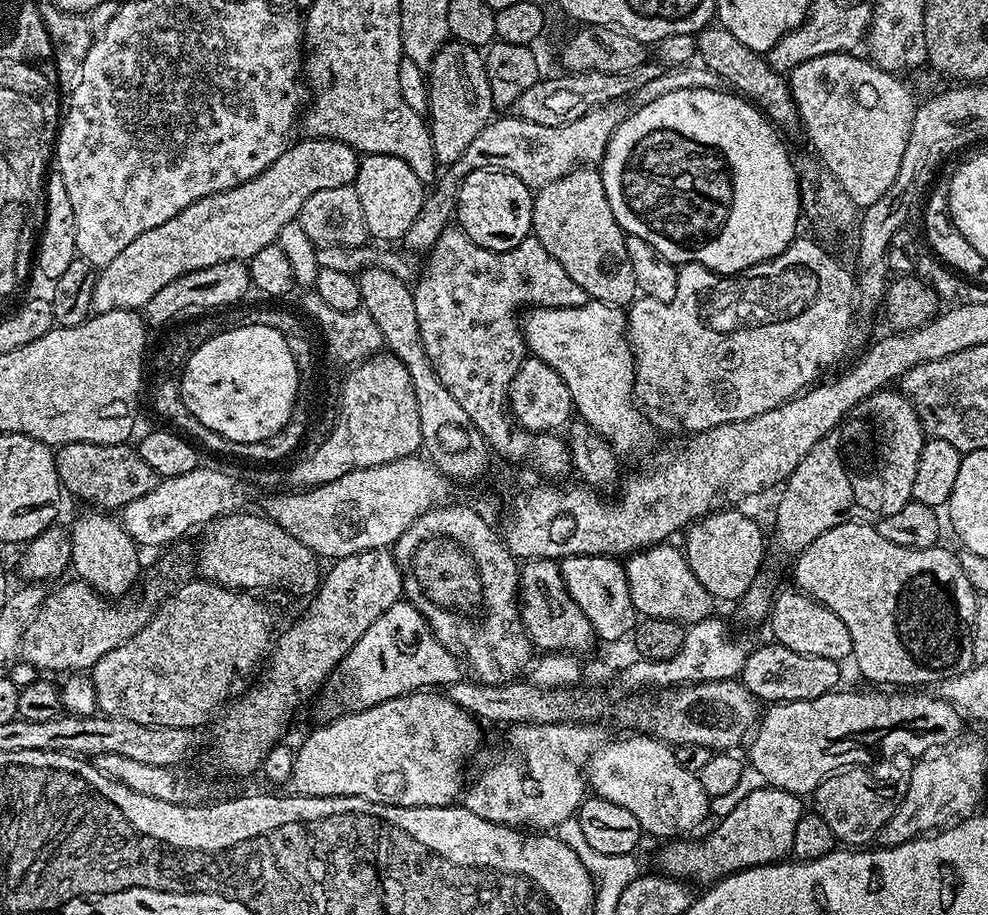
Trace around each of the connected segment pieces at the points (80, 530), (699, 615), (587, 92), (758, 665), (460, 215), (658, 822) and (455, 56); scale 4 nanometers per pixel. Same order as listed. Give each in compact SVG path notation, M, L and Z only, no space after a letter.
M88 510L85 516L80 516L70 527L70 539L72 542L72 563L71 571L75 573L84 583L95 588L102 596L109 598L124 598L136 584L136 579L140 576L140 552L135 540L130 538L130 534L120 523L119 519L110 517L100 510Z
M675 543L656 544L633 552L624 564L626 578L629 580L630 596L637 613L644 618L666 618L685 626L691 626L709 619L713 615L714 597L694 578L688 558Z
M646 60L642 66L636 66L629 72L610 74L609 72L590 71L559 74L554 78L543 77L534 86L527 88L514 102L511 111L526 122L540 126L560 127L585 116L590 110L602 105L623 99L624 95L638 92L646 82L658 78L662 72L659 61Z
M775 642L767 643L749 651L738 677L757 701L768 704L806 702L810 698L822 698L822 694L837 691L841 687L841 661L818 658L818 654L798 654L798 650L790 650Z
M491 168L478 169L466 177L461 184L460 193L456 195L455 219L460 229L478 246L503 254L509 252L514 246L518 246L518 242L522 242L531 233L533 199L533 189L524 185L514 174Z
M634 734L626 740L612 740L609 744L601 743L593 751L588 763L584 765L586 784L595 795L606 798L606 802L615 802L618 806L630 810L638 818L641 833L652 836L672 838L677 834L688 834L708 816L710 797L702 790L702 782L697 773L678 766L672 748L665 741L657 740L651 734Z
M455 38L449 39L448 43L438 50L438 54L434 54L434 62L426 70L426 83L428 86L427 115L430 117L436 162L437 165L447 166L462 157L462 154L469 149L470 142L473 142L483 128L494 119L490 82L486 78L486 66L481 49L470 44L463 44Z

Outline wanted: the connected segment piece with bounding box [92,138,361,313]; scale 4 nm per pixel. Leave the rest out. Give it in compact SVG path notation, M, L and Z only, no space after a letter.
M297 139L270 167L262 170L262 174L250 178L250 182L244 182L242 186L234 186L225 192L210 194L170 218L170 222L162 222L162 226L146 230L146 234L138 234L138 238L134 238L134 242L130 242L130 246L126 246L126 250L122 250L122 254L114 258L114 262L99 269L92 295L93 313L119 308L142 310L150 302L150 298L154 298L154 294L162 290L162 286L174 282L174 278L182 274L202 270L206 266L218 266L218 262L251 260L254 254L258 254L258 250L266 250L266 246L277 243L279 232L299 217L310 194L318 194L318 190L331 190L334 186L352 184L360 162L361 157L356 149L341 140Z

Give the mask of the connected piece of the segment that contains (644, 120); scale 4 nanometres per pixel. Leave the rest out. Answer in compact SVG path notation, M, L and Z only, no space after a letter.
M681 86L674 91L663 94L662 97L648 103L641 103L637 112L629 111L609 139L598 171L602 182L606 186L606 198L610 202L610 210L614 210L614 218L618 218L620 227L630 236L643 238L662 254L671 264L701 264L711 272L718 272L722 276L733 276L735 272L745 272L755 264L765 264L774 259L782 250L791 246L797 239L796 227L802 223L800 204L800 184L793 157L788 157L788 148L780 141L781 133L770 123L767 116L759 107L750 103L744 96L735 91L719 92L716 88L687 88Z

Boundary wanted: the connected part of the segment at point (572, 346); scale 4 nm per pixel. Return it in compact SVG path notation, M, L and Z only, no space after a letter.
M590 299L582 306L573 308L532 308L523 317L522 331L527 351L542 362L546 362L566 382L572 395L573 409L579 419L592 427L615 453L638 451L640 439L648 432L648 424L644 421L645 413L634 399L636 363L632 357L632 347L628 345L628 321L625 309Z

